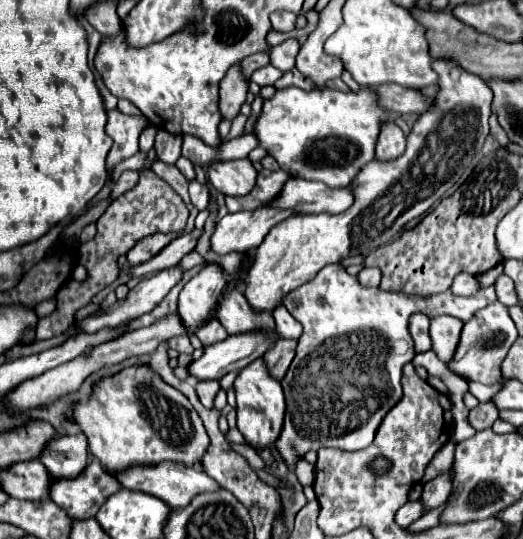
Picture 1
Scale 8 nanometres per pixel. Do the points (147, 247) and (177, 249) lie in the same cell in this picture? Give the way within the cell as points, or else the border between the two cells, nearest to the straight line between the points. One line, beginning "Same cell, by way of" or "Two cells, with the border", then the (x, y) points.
Two cells, with the border (131, 267), (142, 265), (144, 262), (149, 262), (152, 258), (155, 258), (156, 254), (159, 254), (175, 239), (176, 235)

